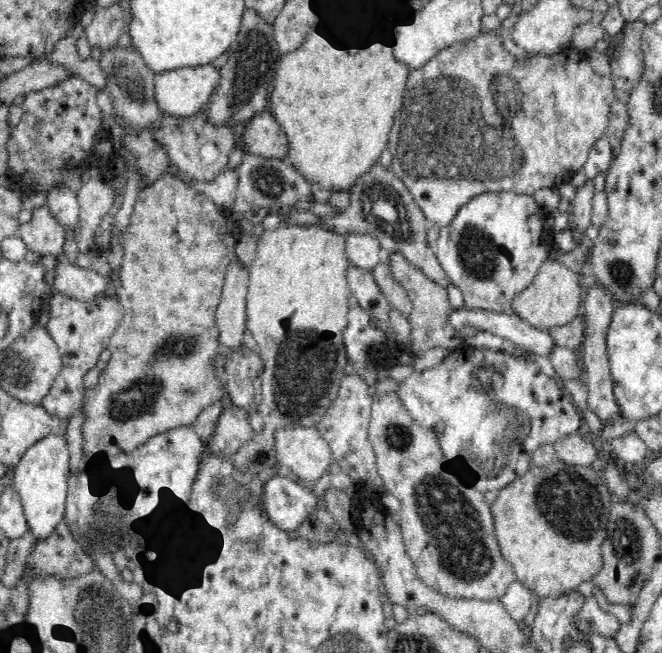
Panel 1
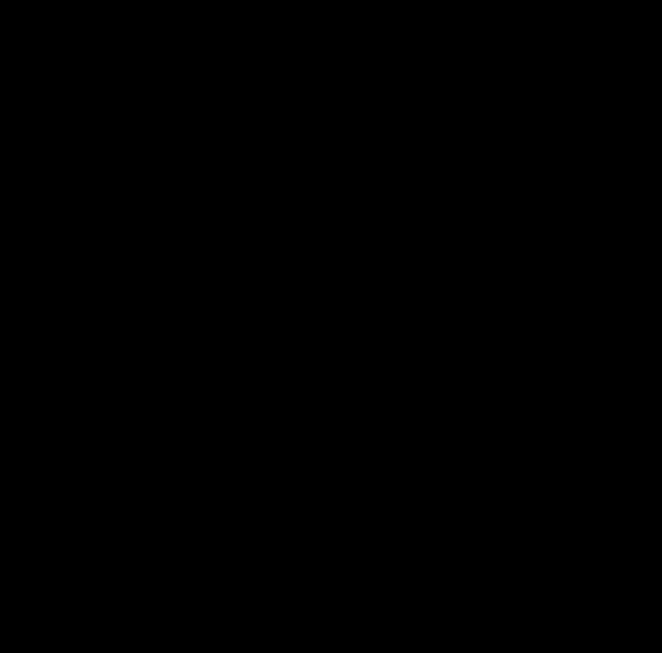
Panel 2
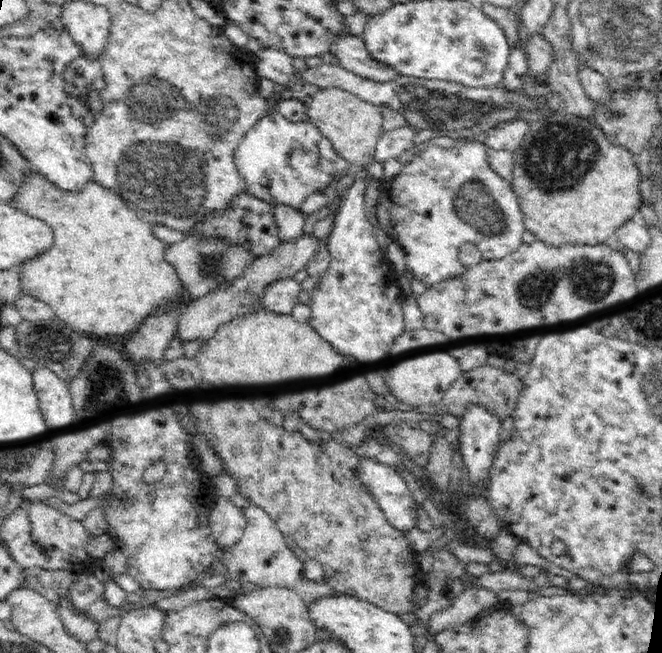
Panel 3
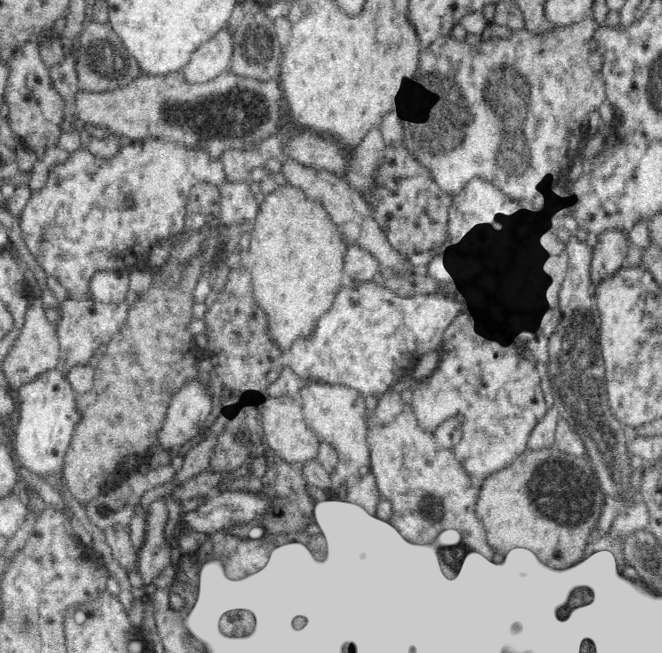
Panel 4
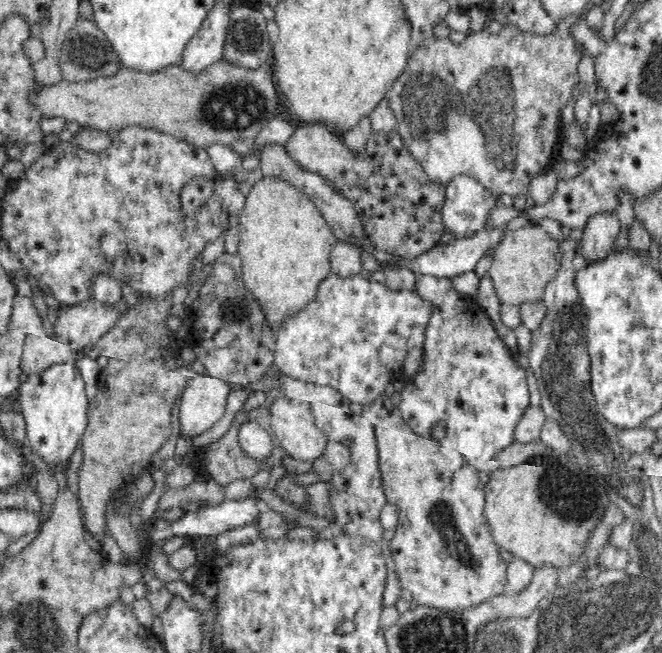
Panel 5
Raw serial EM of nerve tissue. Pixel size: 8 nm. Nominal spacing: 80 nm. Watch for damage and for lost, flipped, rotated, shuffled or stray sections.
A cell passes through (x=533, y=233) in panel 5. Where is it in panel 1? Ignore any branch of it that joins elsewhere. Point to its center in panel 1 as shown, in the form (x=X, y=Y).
(x=554, y=299)

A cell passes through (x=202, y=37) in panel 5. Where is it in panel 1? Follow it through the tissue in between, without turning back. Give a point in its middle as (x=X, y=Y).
(x=184, y=92)

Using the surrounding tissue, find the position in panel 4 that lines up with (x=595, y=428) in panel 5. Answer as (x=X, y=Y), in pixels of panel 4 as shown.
(x=606, y=430)

